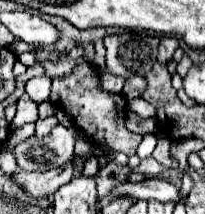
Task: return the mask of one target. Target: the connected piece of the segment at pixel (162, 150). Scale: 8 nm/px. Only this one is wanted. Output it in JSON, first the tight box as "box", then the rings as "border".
{"box":[152,137,179,170],"border":[[[159,137],[152,156],[165,167],[177,170],[179,162],[170,153],[171,142],[167,137]]]}

